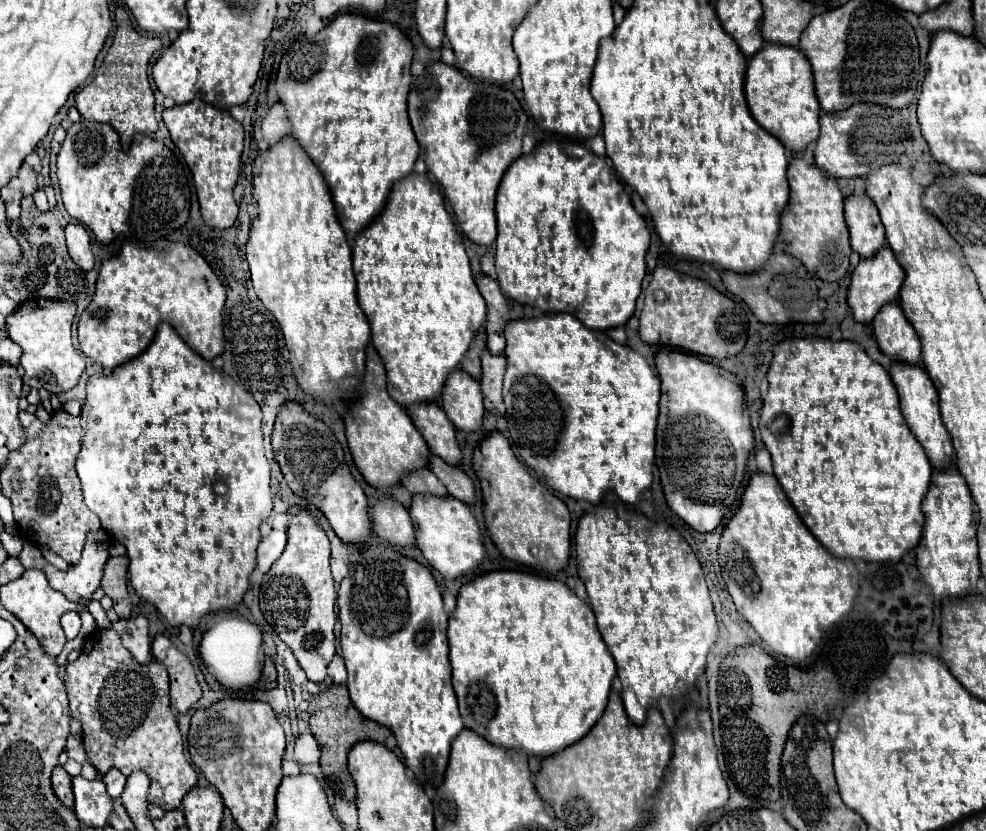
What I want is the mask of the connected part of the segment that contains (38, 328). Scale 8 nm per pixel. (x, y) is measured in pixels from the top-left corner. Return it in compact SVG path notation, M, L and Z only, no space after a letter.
M27 300L7 318L9 338L21 346L21 366L25 370L23 382L45 388L51 394L71 390L85 372L85 356L73 348L71 324L75 318L75 304L63 300Z

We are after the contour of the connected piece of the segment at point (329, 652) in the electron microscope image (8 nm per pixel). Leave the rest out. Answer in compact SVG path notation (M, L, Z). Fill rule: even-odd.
M293 506L289 510L289 518L291 518L291 524L287 530L287 548L281 554L281 558L271 566L271 570L263 576L263 582L261 582L261 612L265 620L269 622L269 626L277 632L277 636L293 650L307 678L315 684L321 684L327 680L327 666L331 658L335 656L333 626L337 620L335 616L337 592L335 592L335 582L329 570L329 538L307 508Z

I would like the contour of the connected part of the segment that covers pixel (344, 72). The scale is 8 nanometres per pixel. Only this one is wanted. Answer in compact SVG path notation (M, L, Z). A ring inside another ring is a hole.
M343 14L329 22L319 34L299 36L283 54L283 60L279 64L275 90L291 122L289 136L301 144L301 148L325 176L337 218L347 234L357 234L359 230L367 228L373 218L379 216L389 196L389 188L413 172L415 160L419 156L419 144L407 118L411 58L411 42L393 24L369 20L355 14ZM355 116L357 122L353 126L351 118Z

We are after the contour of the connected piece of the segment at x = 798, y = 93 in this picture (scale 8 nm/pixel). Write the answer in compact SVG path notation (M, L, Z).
M765 44L747 66L745 98L751 116L769 134L785 144L791 152L803 152L819 136L819 102L815 96L813 74L807 58L797 48L783 48L779 44Z

